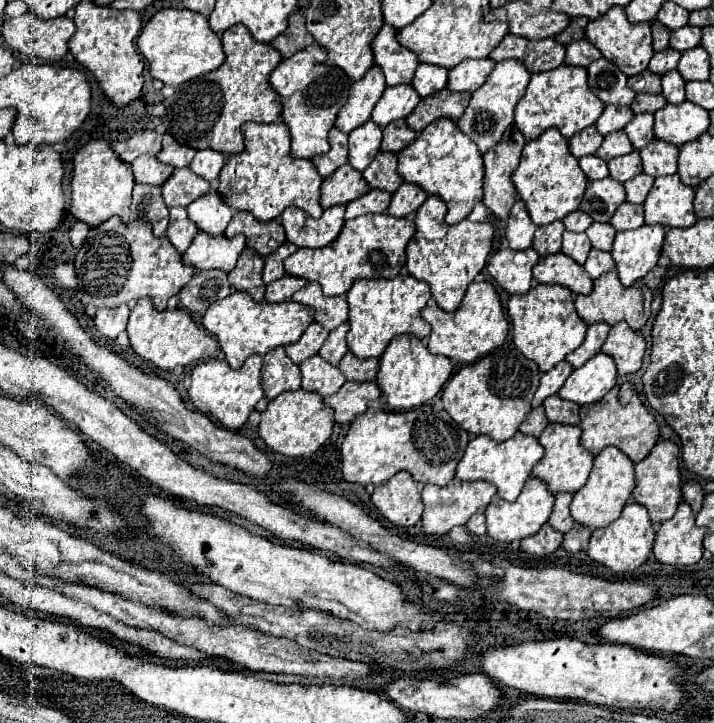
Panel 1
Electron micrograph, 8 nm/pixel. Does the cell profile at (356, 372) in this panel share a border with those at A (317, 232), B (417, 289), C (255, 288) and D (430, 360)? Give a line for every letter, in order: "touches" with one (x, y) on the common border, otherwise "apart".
A: apart
B: touches (360, 357)
C: apart
D: touches (378, 369)

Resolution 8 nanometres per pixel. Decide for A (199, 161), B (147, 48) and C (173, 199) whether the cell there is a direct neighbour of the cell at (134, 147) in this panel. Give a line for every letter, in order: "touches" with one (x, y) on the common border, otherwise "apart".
A: apart
B: apart
C: apart

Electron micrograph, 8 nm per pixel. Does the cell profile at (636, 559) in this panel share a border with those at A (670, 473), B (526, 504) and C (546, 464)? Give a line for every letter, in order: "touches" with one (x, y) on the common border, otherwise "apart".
A: touches (646, 510)
B: apart
C: apart

